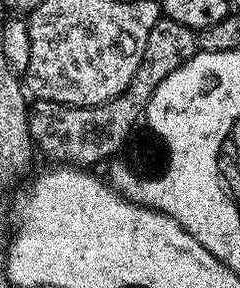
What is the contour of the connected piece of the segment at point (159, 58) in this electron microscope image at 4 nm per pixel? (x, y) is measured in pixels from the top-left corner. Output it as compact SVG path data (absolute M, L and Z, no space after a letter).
M159 18L156 26L152 26L152 34L148 34L148 42L144 46L144 54L132 82L116 98L107 104L92 106L72 106L60 102L48 102L35 99L30 104L28 114L28 130L34 140L35 149L50 159L54 166L73 166L75 168L93 169L93 164L101 160L109 161L123 151L124 145L131 139L146 103L152 98L152 90L172 74L188 58L200 51L198 33L188 26L180 26L180 22L172 22Z

